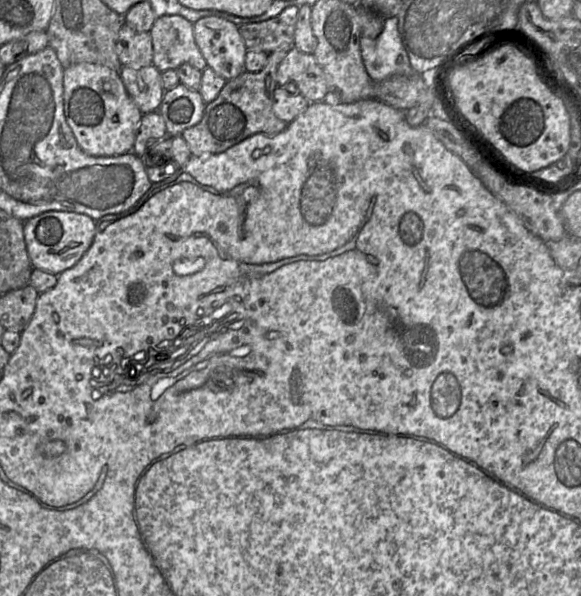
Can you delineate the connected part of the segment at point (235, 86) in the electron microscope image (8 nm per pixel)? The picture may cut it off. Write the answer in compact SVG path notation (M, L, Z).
M292 47L278 48L269 53L267 62L260 71L245 70L236 78L227 81L219 95L205 105L200 122L185 129L180 135L187 142L192 156L218 154L253 134L275 135L287 127L288 123L274 114L272 104L274 90L278 87L277 67L290 48Z

